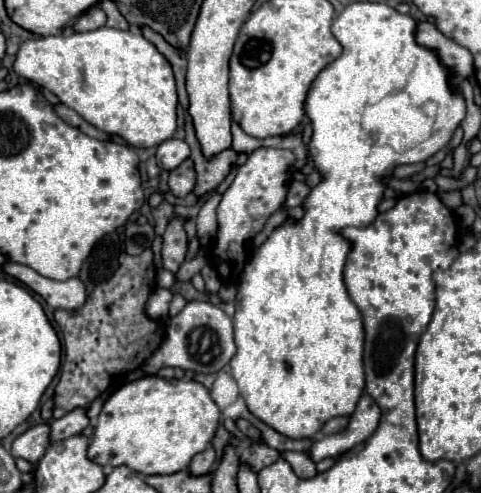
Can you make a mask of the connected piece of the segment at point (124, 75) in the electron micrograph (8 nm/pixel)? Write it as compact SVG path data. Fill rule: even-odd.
M100 27L86 33L72 33L68 37L64 35L36 37L20 45L14 61L14 71L18 77L28 79L56 93L66 107L74 109L90 125L106 133L120 135L124 141L128 141L134 147L156 147L162 141L170 139L176 131L178 95L176 95L172 67L166 61L166 57L148 39L142 37L140 31L132 31L132 29L120 31L120 29Z

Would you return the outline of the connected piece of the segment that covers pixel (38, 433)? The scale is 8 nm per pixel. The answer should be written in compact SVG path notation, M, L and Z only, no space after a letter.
M34 425L32 429L28 429L26 433L22 433L20 437L14 439L10 453L14 457L22 457L22 459L30 461L32 465L38 463L46 451L48 433L50 433L48 425Z

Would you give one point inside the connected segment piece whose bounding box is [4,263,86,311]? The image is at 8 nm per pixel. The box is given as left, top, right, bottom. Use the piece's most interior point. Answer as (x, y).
(69, 295)

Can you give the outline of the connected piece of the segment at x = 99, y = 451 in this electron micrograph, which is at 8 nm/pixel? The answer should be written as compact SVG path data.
M147 375L144 379L120 387L108 397L96 419L96 431L88 449L88 459L98 465L128 465L136 473L144 475L178 473L188 467L196 453L210 445L216 435L218 421L220 409L202 383L194 379L164 379L157 375Z

